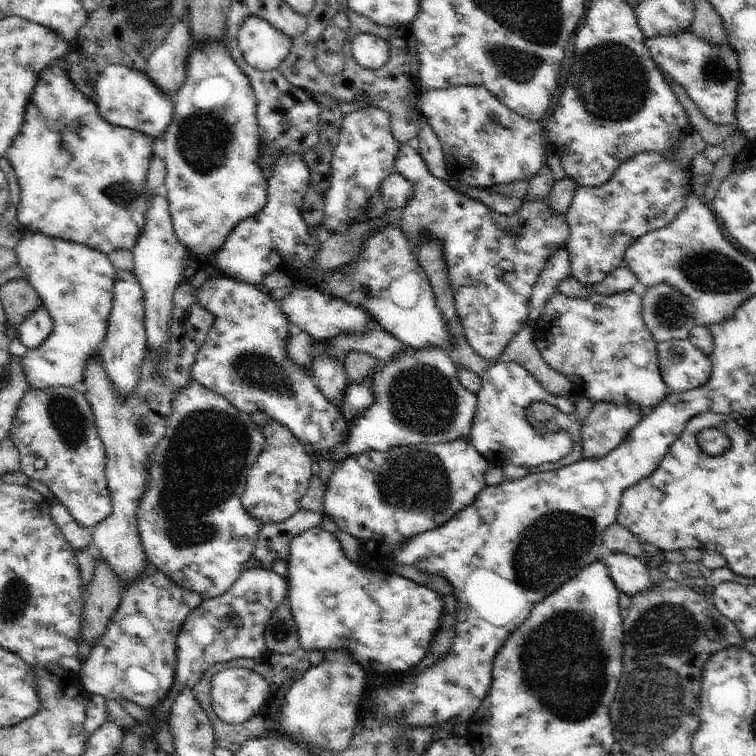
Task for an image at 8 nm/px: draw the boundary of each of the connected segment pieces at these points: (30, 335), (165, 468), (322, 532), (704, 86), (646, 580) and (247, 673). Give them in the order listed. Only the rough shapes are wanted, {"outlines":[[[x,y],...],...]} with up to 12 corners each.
{"outlines":[[[44,305],[15,329],[33,350],[50,336],[53,320]],[[191,380],[137,514],[148,562],[210,600],[253,562],[266,439]],[[321,525],[290,542],[297,646],[408,674],[442,594],[350,562]],[[692,31],[650,58],[712,124],[736,123],[738,54]],[[603,553],[614,586],[628,596],[659,579],[639,558]],[[244,667],[212,678],[220,720],[246,724],[270,695],[268,681]]]}

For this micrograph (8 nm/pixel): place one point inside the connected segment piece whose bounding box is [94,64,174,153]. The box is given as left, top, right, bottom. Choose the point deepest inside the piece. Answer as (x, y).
(123, 96)

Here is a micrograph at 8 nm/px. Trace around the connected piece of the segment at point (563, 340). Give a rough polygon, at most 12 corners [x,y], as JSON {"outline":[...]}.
{"outline":[[566,296],[536,348],[594,404],[650,414],[672,391],[642,297]]}

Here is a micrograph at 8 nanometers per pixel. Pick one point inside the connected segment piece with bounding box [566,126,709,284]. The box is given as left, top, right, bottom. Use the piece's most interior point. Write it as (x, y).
(647, 192)

